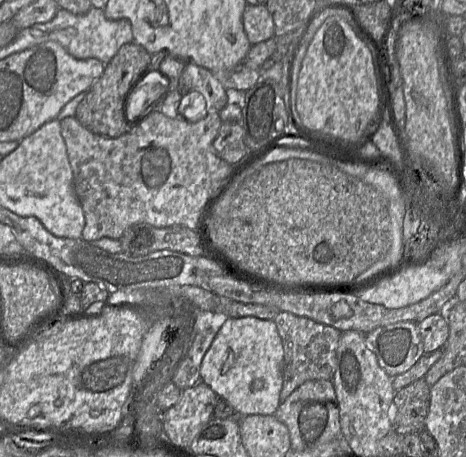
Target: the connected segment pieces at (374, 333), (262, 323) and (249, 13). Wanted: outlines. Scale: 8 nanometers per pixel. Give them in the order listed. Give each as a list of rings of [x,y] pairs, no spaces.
[[[413,321],[377,327],[365,335],[365,340],[391,378],[408,371],[425,353],[417,323]]]
[[[228,317],[202,360],[201,380],[241,416],[274,415],[283,386],[284,347],[273,320]]]
[[[247,4],[242,21],[251,45],[271,39],[275,35],[273,18],[265,5]]]

